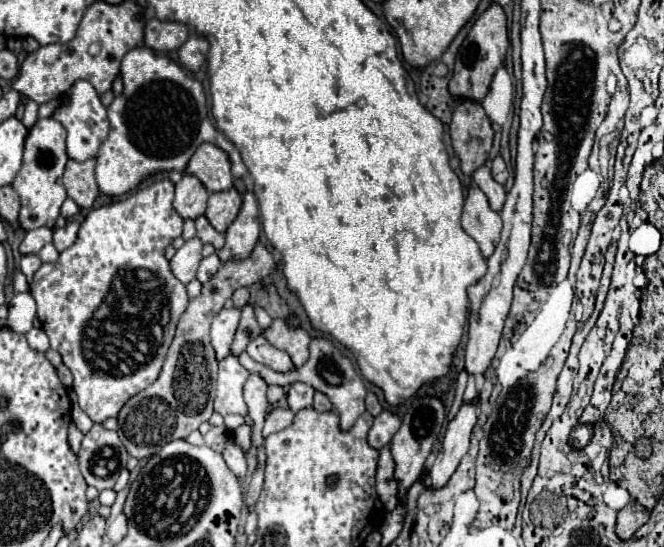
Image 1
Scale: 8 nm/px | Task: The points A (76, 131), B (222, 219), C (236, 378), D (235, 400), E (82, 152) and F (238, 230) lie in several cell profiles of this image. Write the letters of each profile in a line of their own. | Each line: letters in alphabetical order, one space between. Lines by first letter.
A E
B
C D
F

